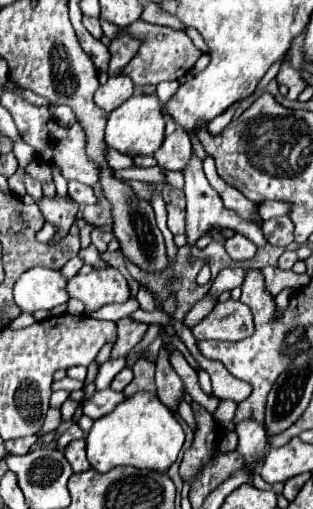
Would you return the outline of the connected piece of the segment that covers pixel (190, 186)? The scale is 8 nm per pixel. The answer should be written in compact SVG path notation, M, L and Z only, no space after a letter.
M194 151L190 161L186 163L186 167L182 169L184 175L184 193L186 193L186 235L188 235L188 245L194 245L212 225L224 225L230 227L242 235L246 235L250 241L254 241L258 247L266 245L266 239L262 235L262 229L256 223L248 223L242 217L238 217L236 211L228 211L220 199L220 195L210 187L210 183L206 181L204 173L202 173L202 161L196 159Z

